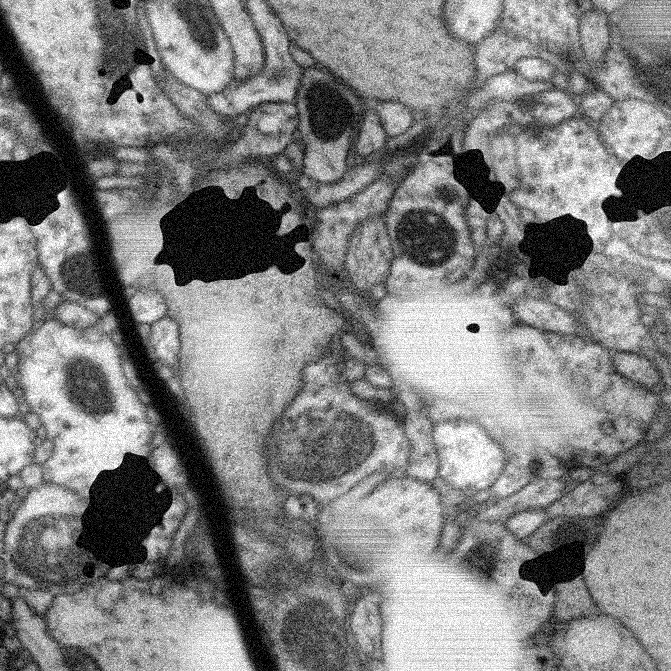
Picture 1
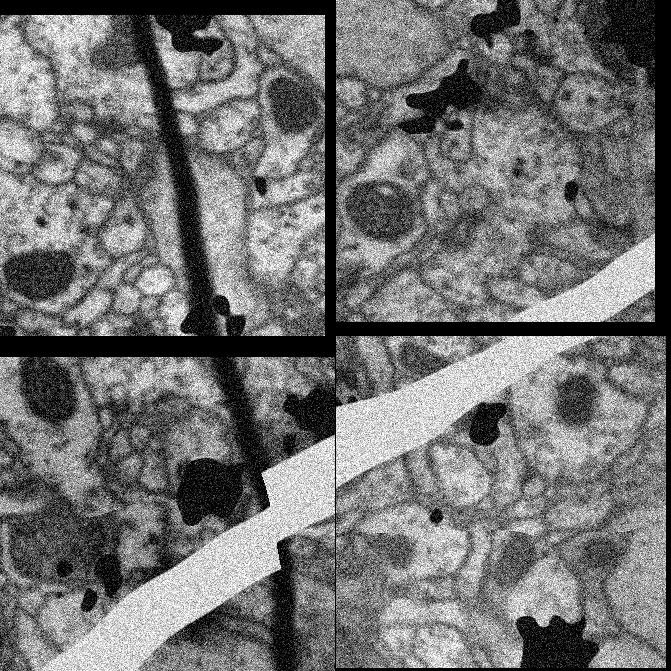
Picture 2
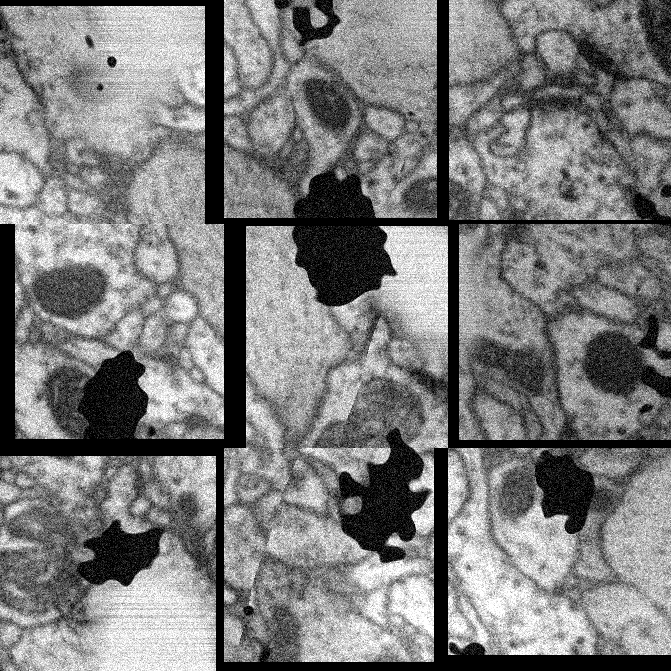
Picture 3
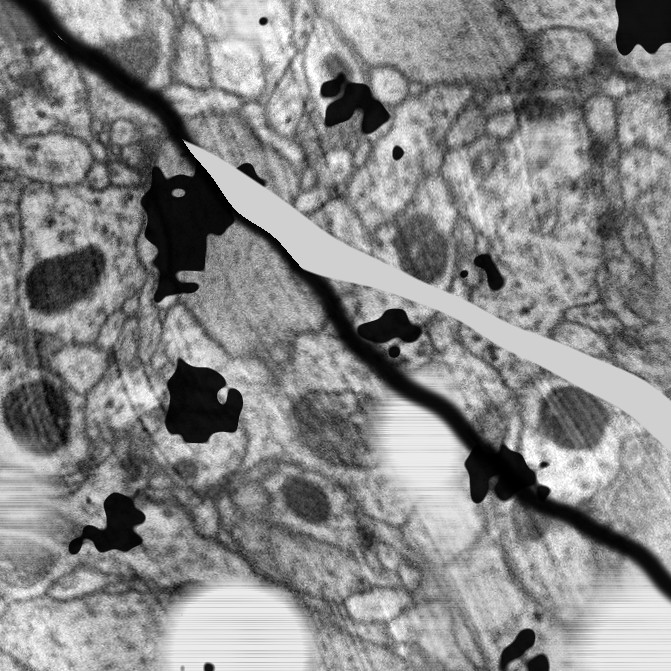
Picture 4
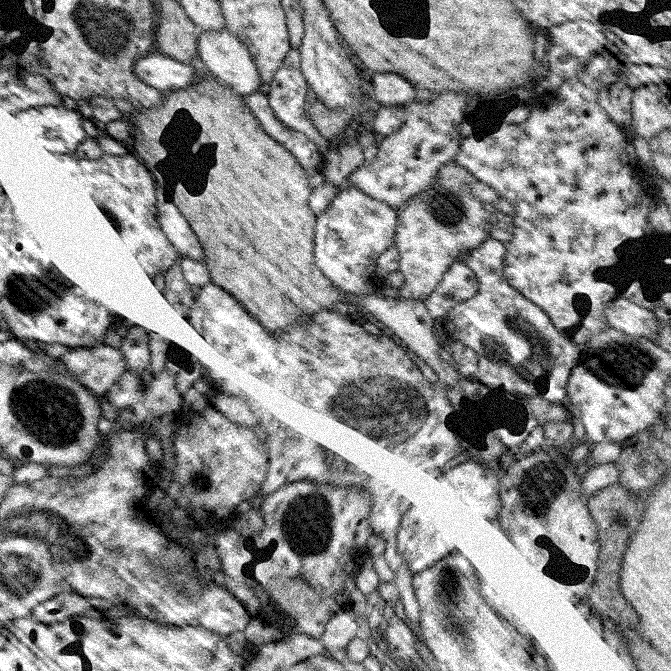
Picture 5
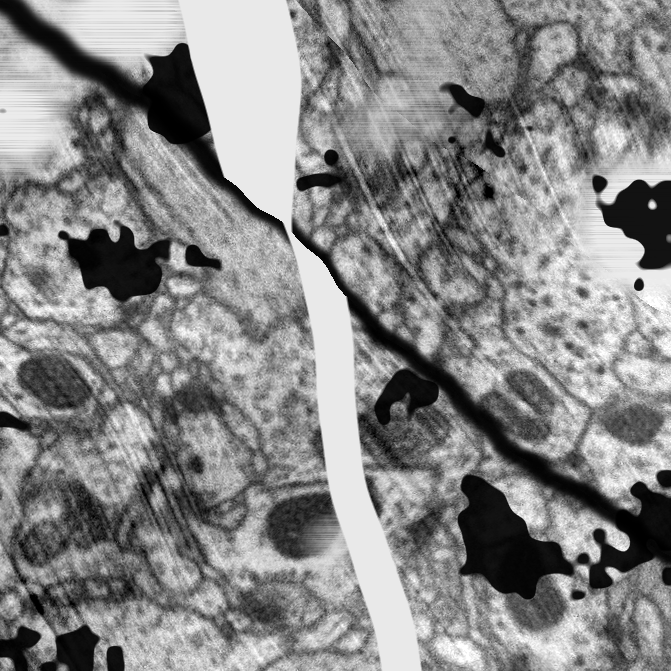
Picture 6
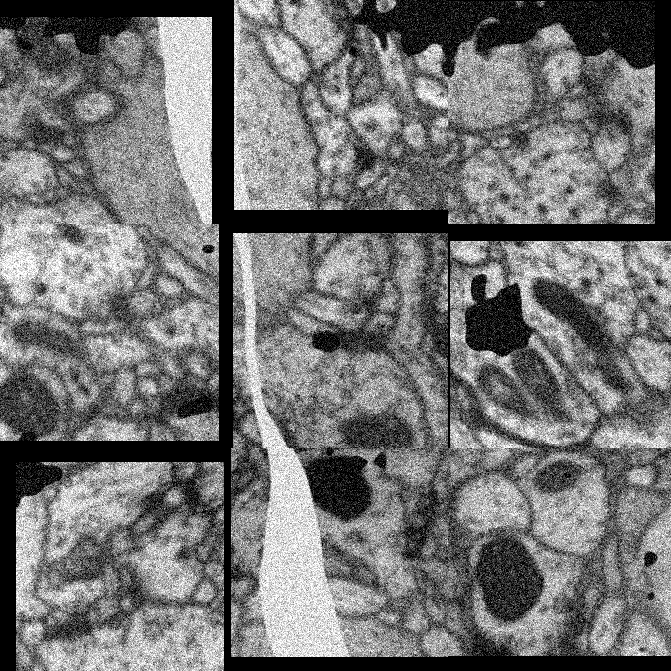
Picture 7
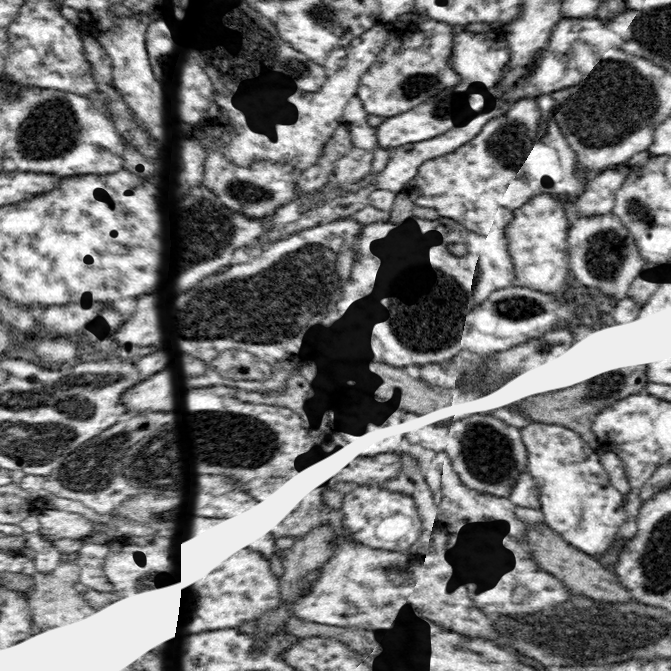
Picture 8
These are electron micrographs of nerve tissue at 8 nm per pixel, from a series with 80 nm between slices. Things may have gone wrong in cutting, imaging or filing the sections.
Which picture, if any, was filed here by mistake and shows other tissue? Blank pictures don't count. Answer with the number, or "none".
8

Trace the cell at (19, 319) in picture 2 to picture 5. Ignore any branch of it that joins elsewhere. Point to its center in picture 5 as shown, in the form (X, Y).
(98, 368)

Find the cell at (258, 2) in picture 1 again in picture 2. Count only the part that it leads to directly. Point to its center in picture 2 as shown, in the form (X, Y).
(202, 97)

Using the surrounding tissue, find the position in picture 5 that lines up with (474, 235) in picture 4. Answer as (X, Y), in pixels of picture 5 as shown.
(505, 198)

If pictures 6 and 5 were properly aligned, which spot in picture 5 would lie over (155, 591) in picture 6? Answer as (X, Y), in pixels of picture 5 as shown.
(157, 608)

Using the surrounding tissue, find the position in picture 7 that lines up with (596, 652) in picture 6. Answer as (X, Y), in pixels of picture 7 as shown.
(565, 622)

